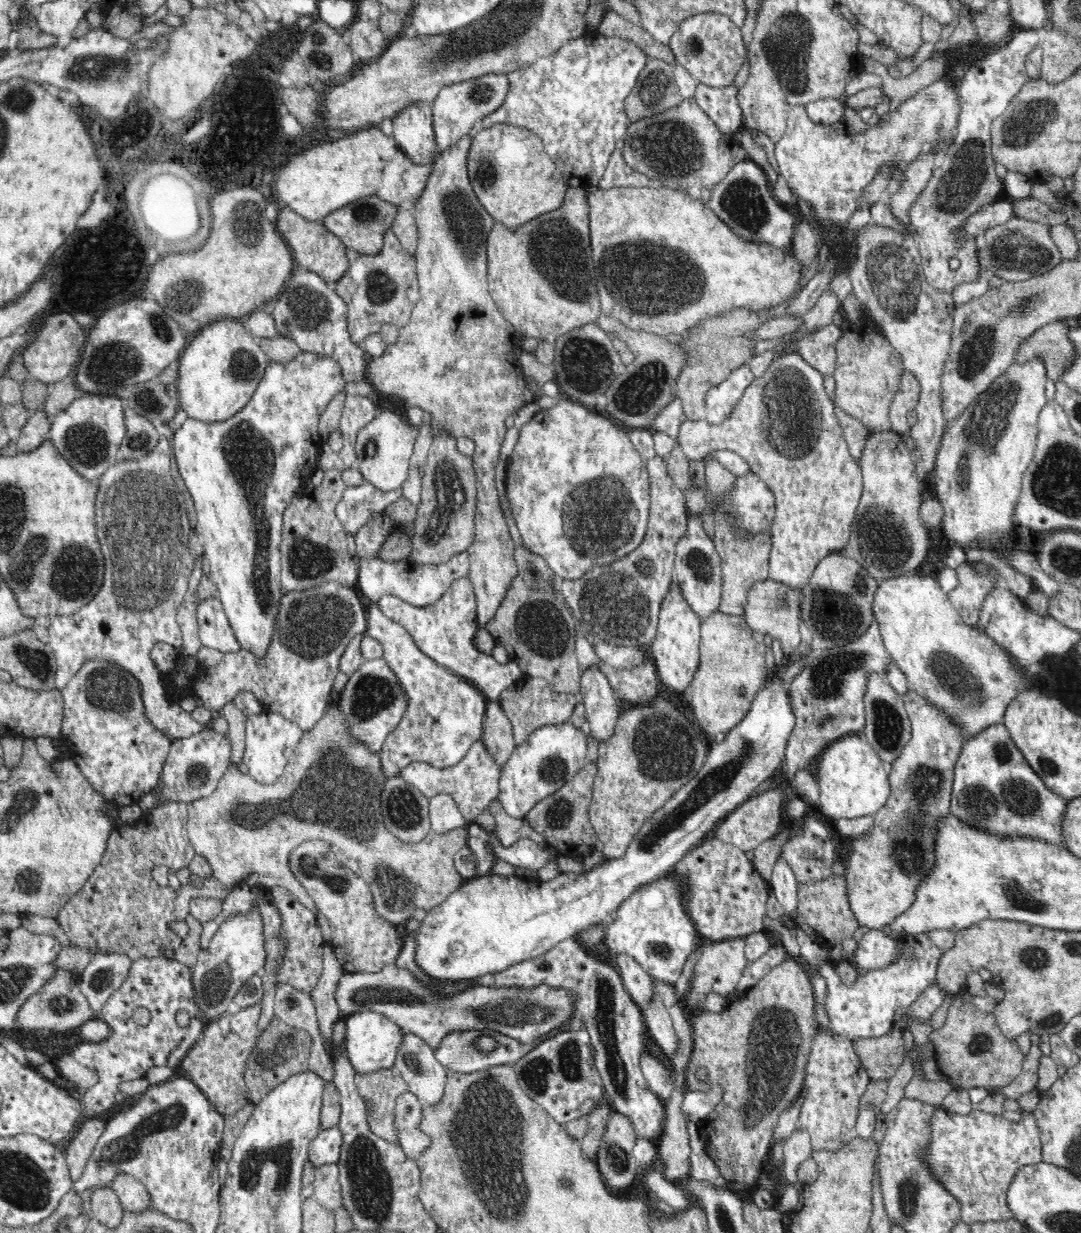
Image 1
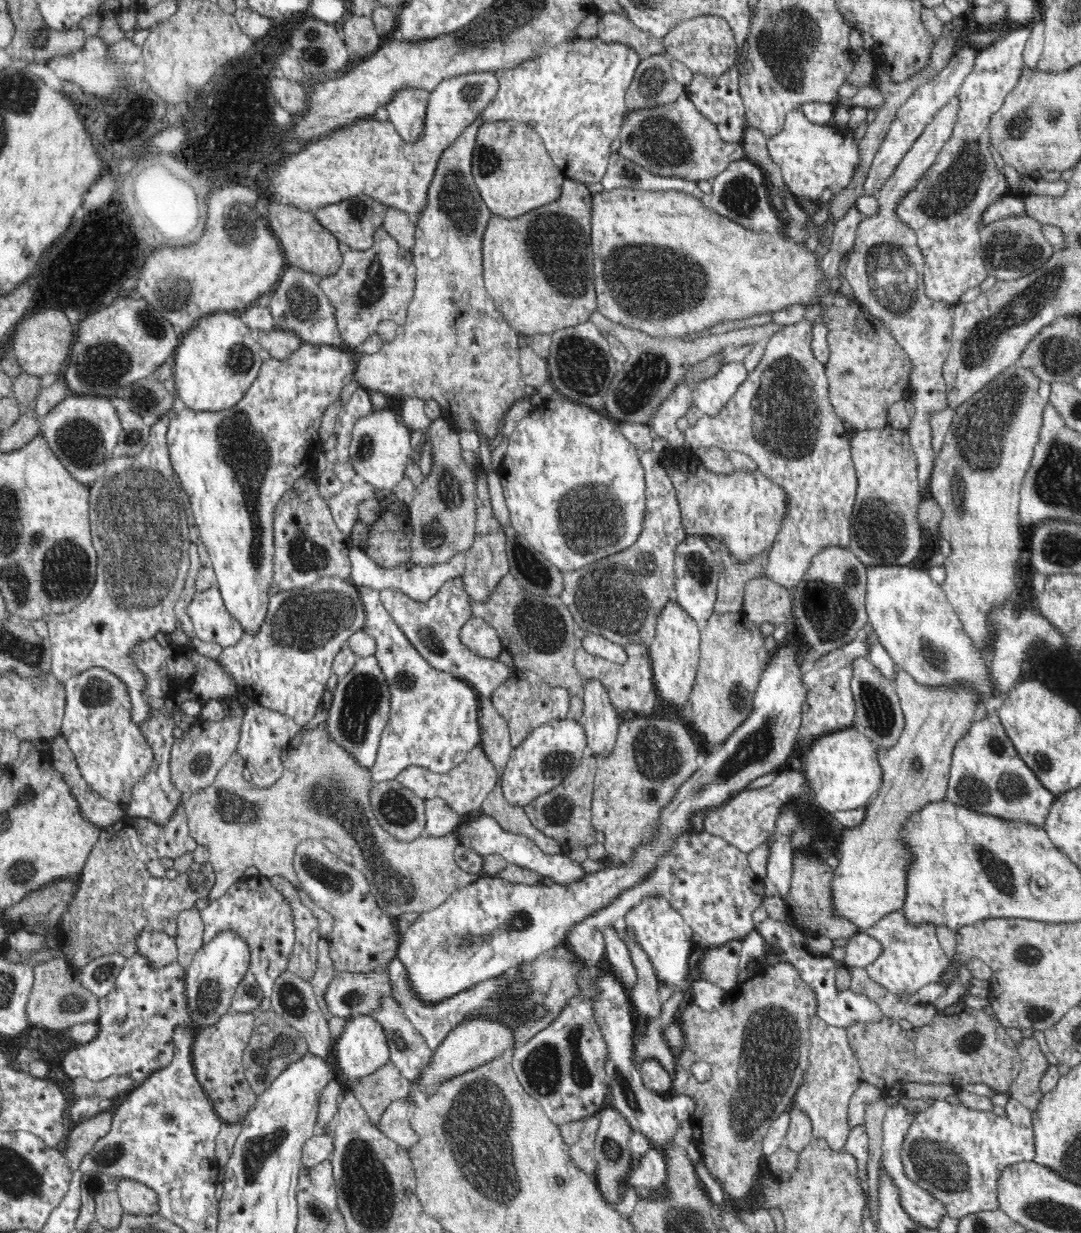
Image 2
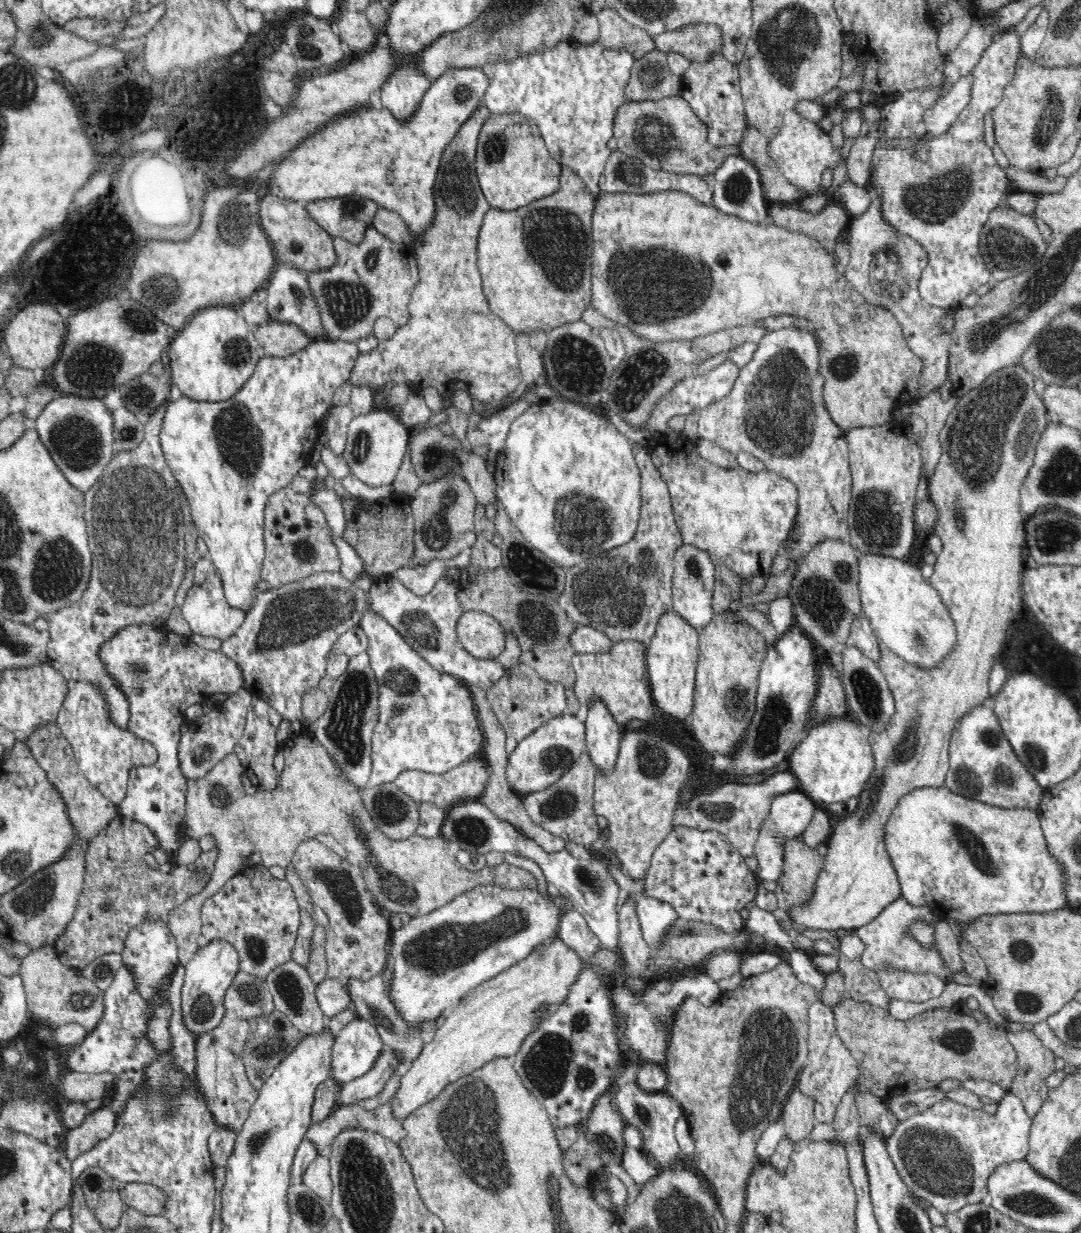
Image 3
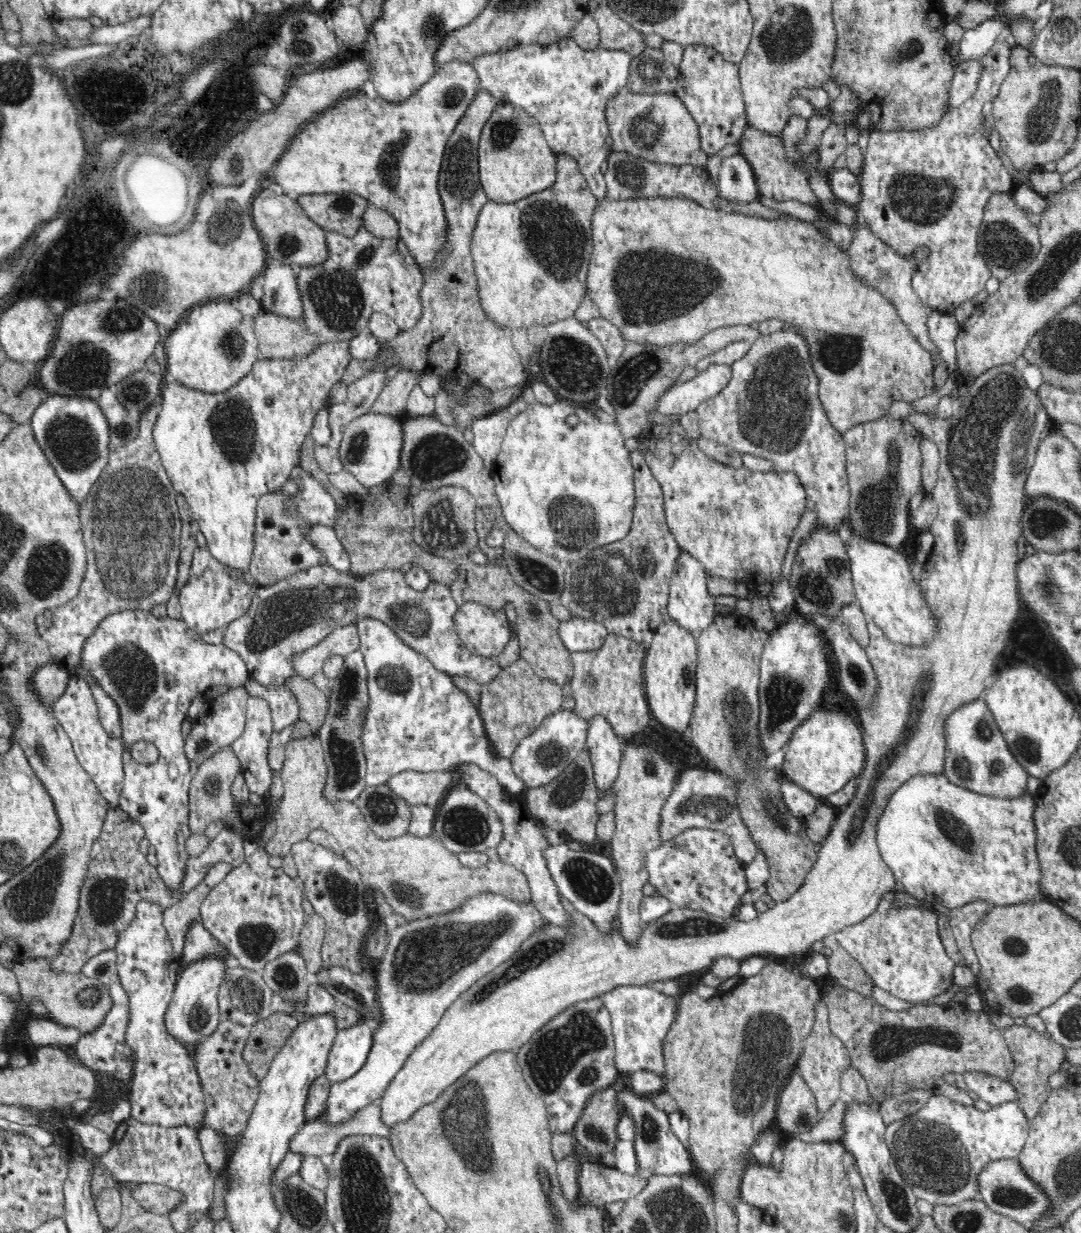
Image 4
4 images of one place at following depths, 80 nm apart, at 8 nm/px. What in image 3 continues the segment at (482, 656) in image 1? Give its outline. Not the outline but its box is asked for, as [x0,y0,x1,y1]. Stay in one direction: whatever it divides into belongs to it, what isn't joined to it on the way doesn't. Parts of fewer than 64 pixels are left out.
[221,573,505,722]

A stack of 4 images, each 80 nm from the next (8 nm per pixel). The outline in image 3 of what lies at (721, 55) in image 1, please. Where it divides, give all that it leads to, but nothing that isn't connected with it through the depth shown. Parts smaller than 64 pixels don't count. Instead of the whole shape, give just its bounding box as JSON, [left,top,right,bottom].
[654,23,722,63]

